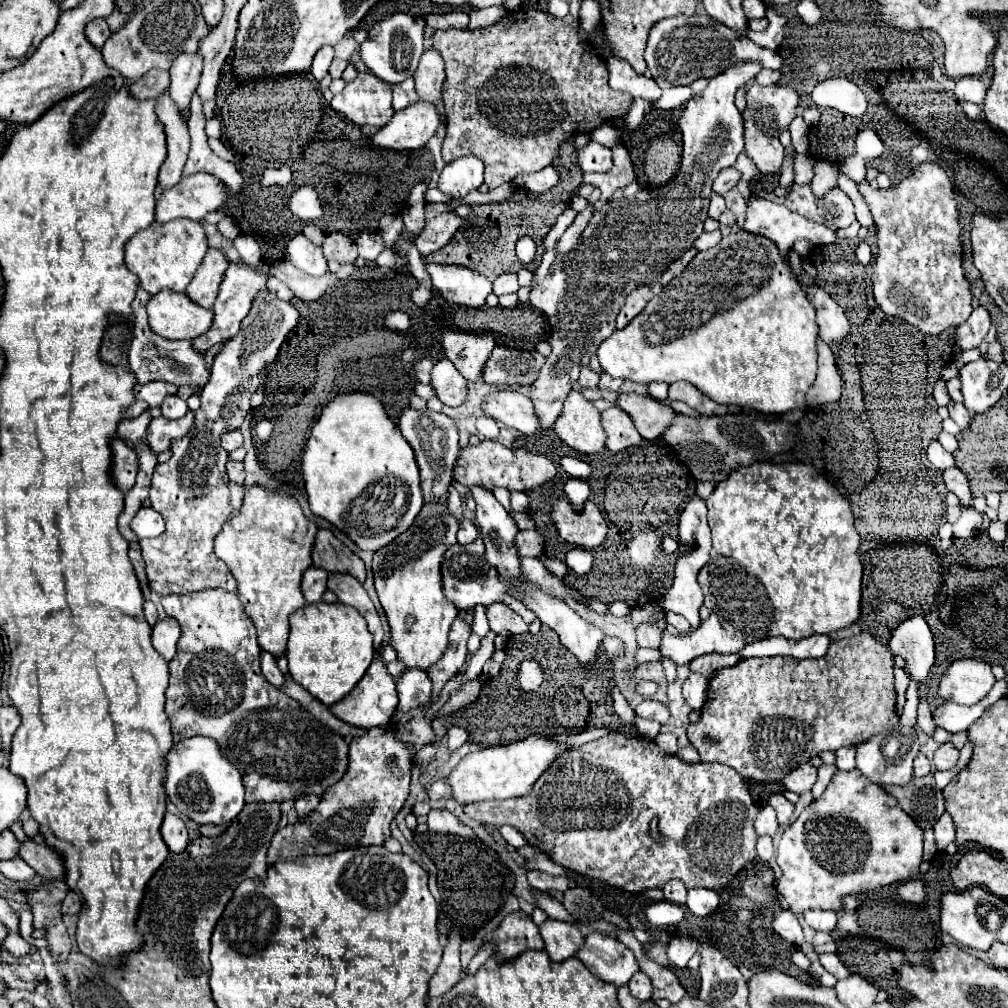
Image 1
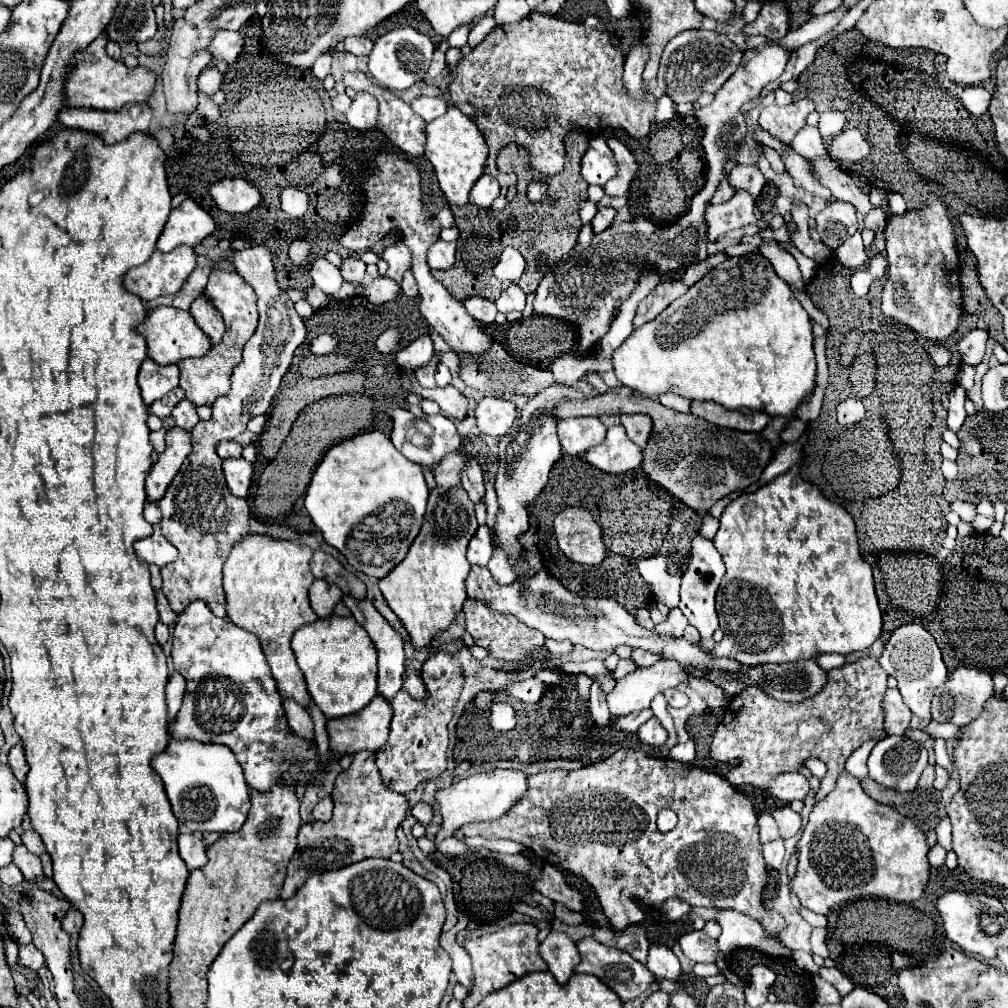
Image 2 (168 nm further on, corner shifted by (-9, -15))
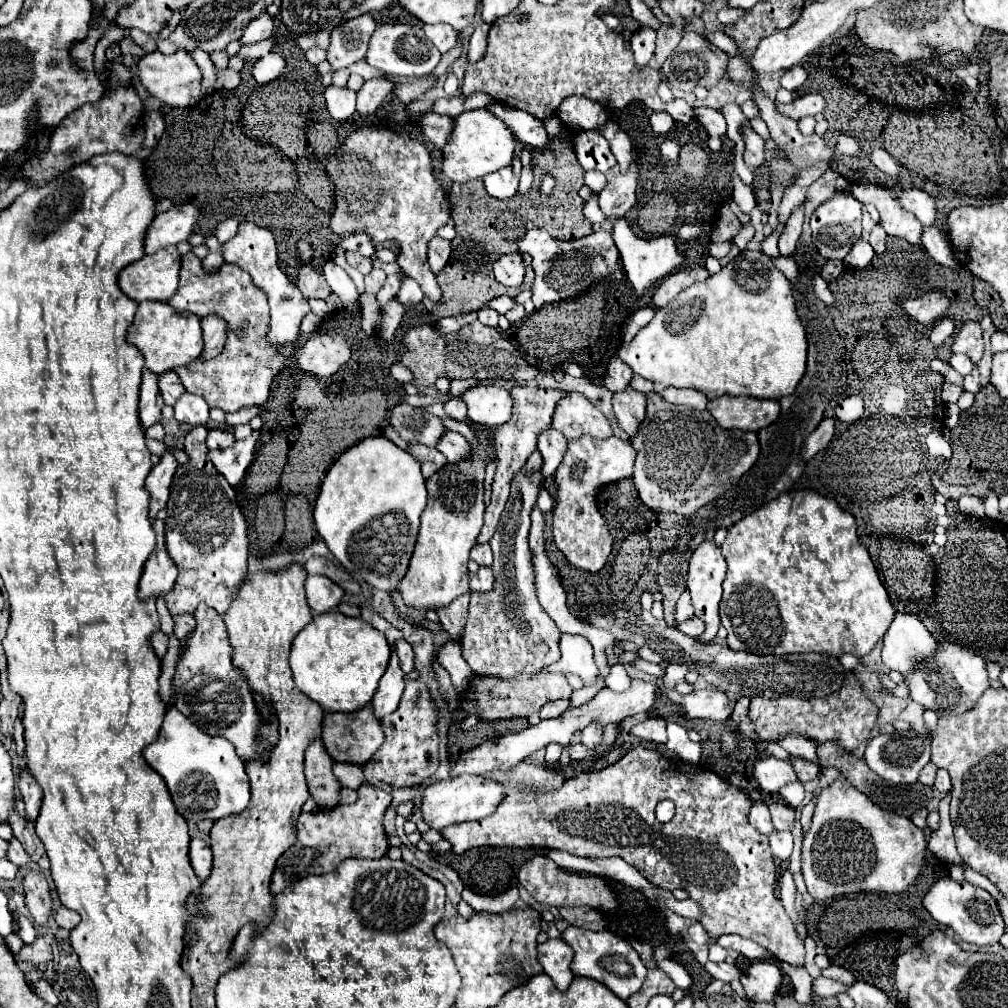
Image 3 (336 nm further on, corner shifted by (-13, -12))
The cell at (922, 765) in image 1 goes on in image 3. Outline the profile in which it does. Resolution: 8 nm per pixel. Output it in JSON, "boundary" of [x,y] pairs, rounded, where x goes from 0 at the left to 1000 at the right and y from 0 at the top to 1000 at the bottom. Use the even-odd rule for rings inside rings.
{"boundary":[[[922,756],[922,758],[914,764],[914,768],[912,768],[912,776],[918,778],[918,780],[926,780],[926,776],[928,776],[928,766],[930,766],[930,760]]]}

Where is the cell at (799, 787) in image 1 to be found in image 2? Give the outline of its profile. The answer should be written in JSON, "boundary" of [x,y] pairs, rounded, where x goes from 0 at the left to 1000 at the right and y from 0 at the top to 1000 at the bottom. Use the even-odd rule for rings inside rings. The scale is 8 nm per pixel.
{"boundary":[[[777,767],[777,769],[773,769],[773,771],[767,773],[763,785],[771,793],[775,793],[779,797],[785,797],[789,793],[799,795],[801,789],[803,789],[803,785],[805,785],[805,781],[803,781],[801,771],[797,771],[795,767]]]}

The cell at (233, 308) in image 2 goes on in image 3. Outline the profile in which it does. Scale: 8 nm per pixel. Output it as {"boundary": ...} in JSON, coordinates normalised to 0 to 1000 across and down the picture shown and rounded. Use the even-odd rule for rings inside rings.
{"boundary":[[[188,250],[184,254],[180,254],[180,270],[178,270],[178,286],[172,292],[170,300],[166,298],[166,302],[170,302],[176,310],[189,310],[197,315],[203,313],[217,313],[225,319],[225,337],[221,343],[221,349],[211,355],[211,357],[191,357],[186,363],[174,365],[174,371],[178,373],[180,381],[184,383],[186,389],[189,391],[197,391],[203,395],[203,399],[207,401],[207,405],[219,405],[221,409],[235,409],[241,403],[253,403],[253,401],[261,401],[267,395],[267,385],[271,375],[285,367],[285,365],[295,365],[299,369],[311,371],[313,375],[326,375],[332,369],[336,369],[344,357],[348,355],[348,345],[346,344],[343,336],[335,331],[332,332],[314,332],[307,336],[302,343],[291,343],[291,341],[281,341],[279,345],[273,341],[267,341],[265,337],[265,329],[267,329],[267,302],[265,302],[265,294],[263,290],[259,290],[249,274],[245,270],[241,270],[239,266],[231,264],[231,262],[221,262],[219,268],[205,272],[201,270],[199,258]]]}

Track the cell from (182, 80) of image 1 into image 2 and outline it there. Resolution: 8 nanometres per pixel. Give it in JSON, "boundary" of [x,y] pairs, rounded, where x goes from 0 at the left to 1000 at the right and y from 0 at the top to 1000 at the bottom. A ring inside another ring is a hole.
{"boundary":[[[215,31],[215,35],[207,43],[207,55],[211,55],[211,63],[223,61],[233,63],[241,47],[241,35],[235,31]]]}

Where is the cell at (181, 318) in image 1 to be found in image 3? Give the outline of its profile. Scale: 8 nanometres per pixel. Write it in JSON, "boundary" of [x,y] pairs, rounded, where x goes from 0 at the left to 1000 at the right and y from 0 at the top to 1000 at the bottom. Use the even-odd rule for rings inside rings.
{"boundary":[[[138,300],[134,317],[126,327],[126,341],[140,347],[146,367],[150,367],[152,371],[162,371],[164,367],[188,361],[199,353],[199,317],[193,312],[180,312],[172,308],[166,300]]]}

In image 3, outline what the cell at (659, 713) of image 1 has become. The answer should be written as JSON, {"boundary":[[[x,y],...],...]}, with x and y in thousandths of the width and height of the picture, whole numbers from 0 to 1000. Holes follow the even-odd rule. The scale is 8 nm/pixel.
{"boundary":[[[644,712],[632,720],[626,722],[626,728],[644,736],[652,736],[652,738],[660,738],[662,736],[662,726],[660,726],[662,716],[658,712]]]}

